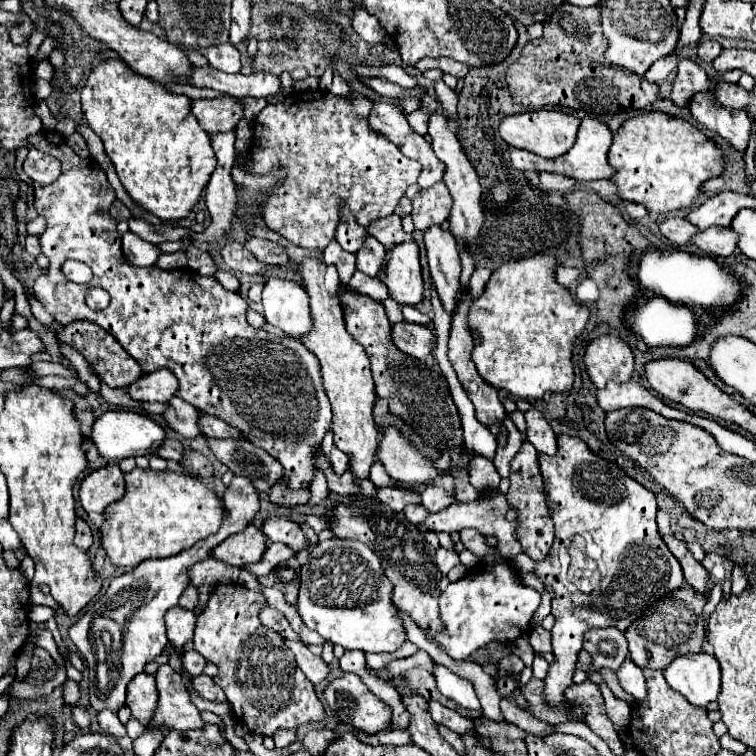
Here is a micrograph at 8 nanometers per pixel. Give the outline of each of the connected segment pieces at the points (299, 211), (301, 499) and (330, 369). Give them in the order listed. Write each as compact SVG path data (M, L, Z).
M304 90L294 92L278 104L268 104L256 116L252 156L248 162L250 172L268 174L276 168L286 172L282 186L276 186L262 204L262 218L268 230L278 232L296 246L324 250L334 240L336 224L340 222L340 208L350 208L356 222L364 228L394 212L406 188L418 180L420 164L406 158L400 148L380 136L380 132L372 132L368 112L372 112L372 100L364 98L360 92L352 92L350 98L344 98L322 90Z
M284 476L272 486L270 490L270 500L274 504L282 504L282 506L294 506L294 504L304 504L310 500L310 488L302 488L300 492L292 492L292 488L288 488L288 484L284 484Z
M306 258L300 264L302 286L310 296L310 314L312 314L312 330L300 336L300 340L306 344L306 348L312 354L316 354L322 366L324 388L332 404L334 444L352 458L350 462L352 472L358 478L368 478L368 470L378 450L378 430L372 418L376 394L374 394L374 380L370 374L370 360L364 348L346 332L340 300L328 296L324 288L324 270L326 266L318 258Z

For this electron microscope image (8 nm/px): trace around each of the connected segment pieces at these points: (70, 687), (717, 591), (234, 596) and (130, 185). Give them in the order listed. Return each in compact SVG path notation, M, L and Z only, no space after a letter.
M67 679L64 685L63 698L67 705L75 706L80 699L79 686L74 680Z
M714 584L714 586L712 586L712 596L710 596L708 604L706 604L706 620L708 620L710 612L718 606L720 600L722 600L722 586L720 586L720 584Z
M220 584L214 588L206 610L198 616L198 626L194 632L194 650L200 652L206 660L214 662L220 668L220 674L214 682L226 692L228 702L234 708L234 714L244 722L250 732L272 736L276 730L298 730L306 724L318 724L326 718L324 706L314 692L314 684L300 672L296 666L292 650L286 646L284 638L274 630L260 624L258 614L266 608L268 602L260 592L252 592L240 584Z
M106 60L92 68L80 94L84 118L102 138L132 200L162 220L184 218L216 168L210 136L190 116L192 98L174 94L160 82L132 72L124 60Z

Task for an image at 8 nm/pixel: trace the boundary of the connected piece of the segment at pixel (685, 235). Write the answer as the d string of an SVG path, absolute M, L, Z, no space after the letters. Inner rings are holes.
M676 216L676 218L664 220L664 222L660 224L660 232L662 232L670 242L682 246L682 244L688 244L688 242L690 242L690 238L698 232L698 228L696 228L690 220Z

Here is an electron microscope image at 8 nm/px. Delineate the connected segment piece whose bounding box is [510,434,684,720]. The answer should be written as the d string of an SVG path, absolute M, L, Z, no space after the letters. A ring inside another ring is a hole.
M568 434L558 436L558 452L556 456L544 456L538 454L538 464L544 478L544 490L546 490L546 504L548 512L556 526L556 540L550 548L550 554L544 560L533 561L524 552L520 556L514 556L512 568L523 576L533 572L534 576L544 584L546 592L552 592L552 616L556 618L556 624L552 628L552 648L556 662L550 666L546 676L546 690L544 696L548 702L556 706L566 706L572 712L574 720L582 718L582 712L576 708L570 708L564 690L572 684L574 664L576 664L576 652L582 648L582 636L590 628L606 628L610 622L624 632L656 598L662 594L676 590L684 584L684 576L680 572L680 562L668 552L668 546L658 534L656 528L656 498L654 494L630 478L622 468L616 468L608 464L604 458L594 454L584 440Z

